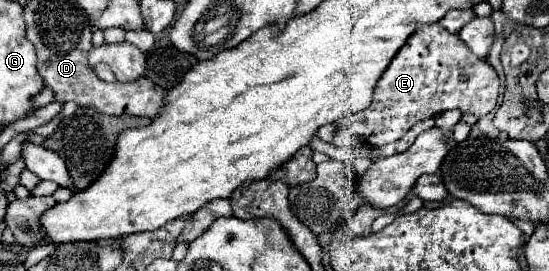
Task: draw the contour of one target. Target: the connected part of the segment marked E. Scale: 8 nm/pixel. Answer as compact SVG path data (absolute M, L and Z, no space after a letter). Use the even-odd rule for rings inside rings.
M435 23L433 27L421 27L401 47L397 59L381 75L371 105L357 115L339 119L335 125L347 127L371 147L381 147L401 139L417 121L437 117L447 109L461 109L461 113L471 113L481 119L495 107L497 97L499 77L495 69L485 59L477 59L457 35Z

